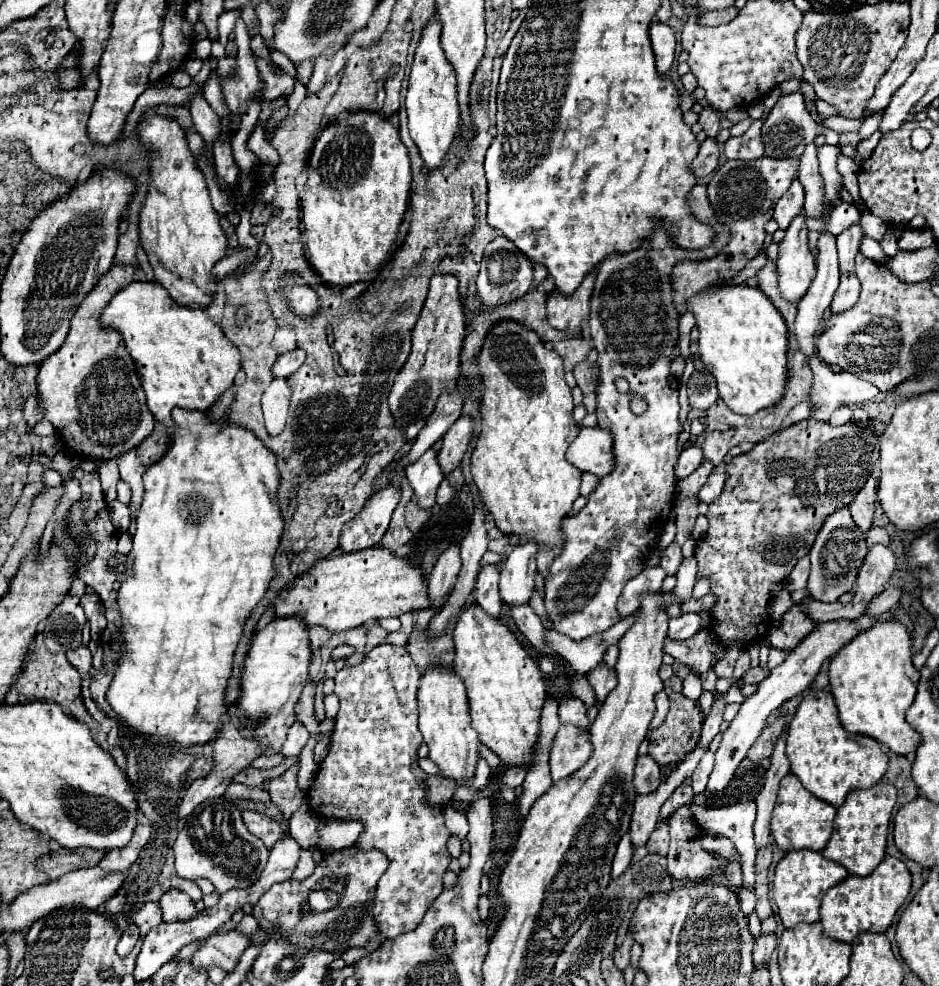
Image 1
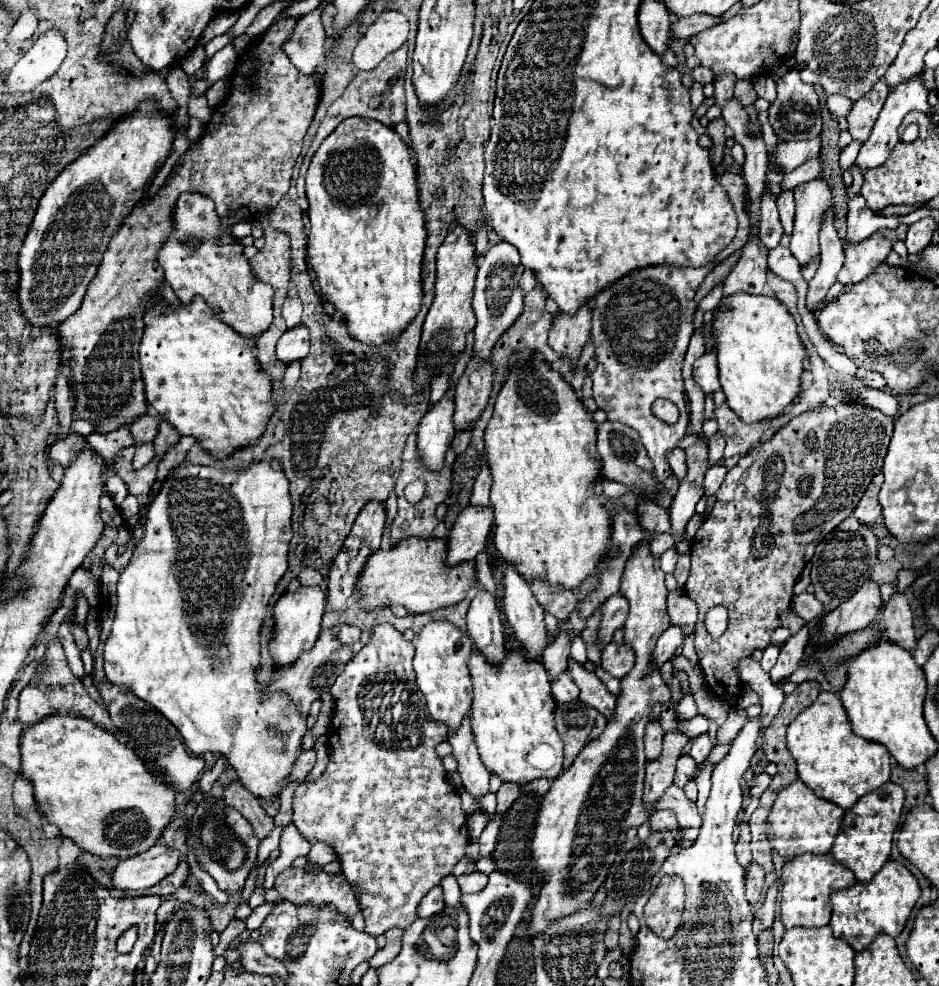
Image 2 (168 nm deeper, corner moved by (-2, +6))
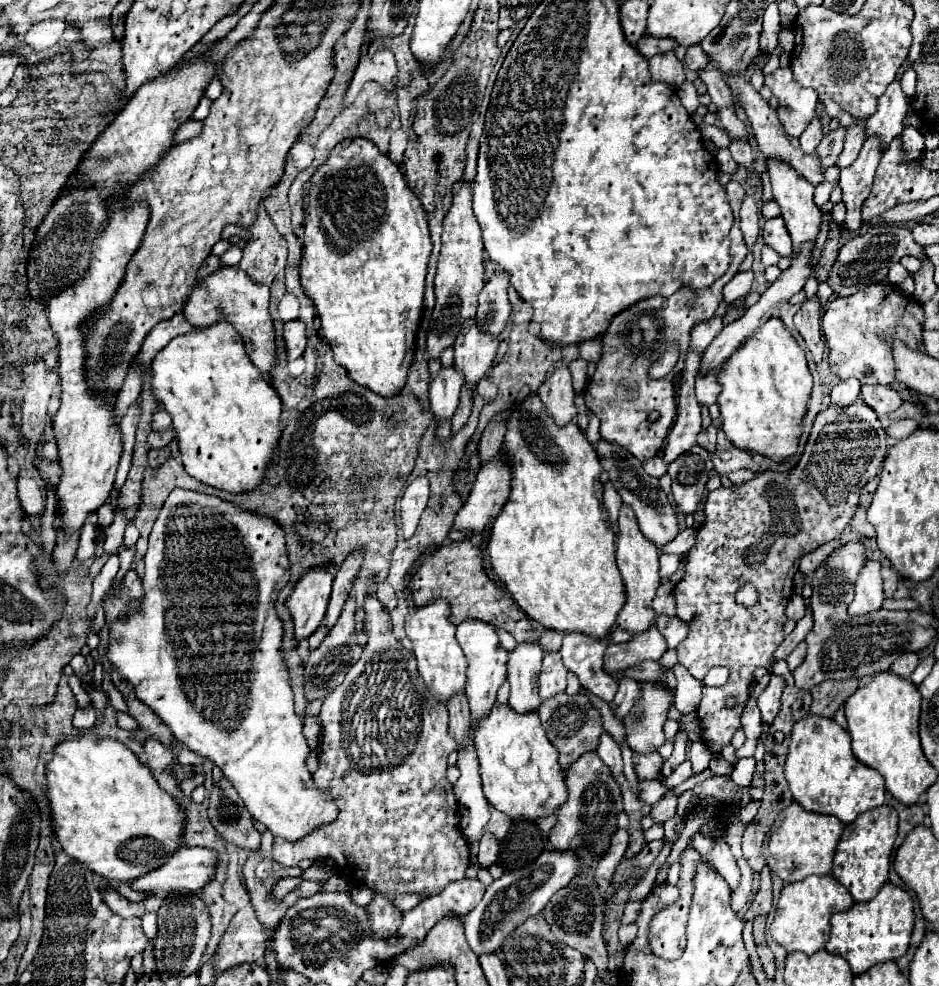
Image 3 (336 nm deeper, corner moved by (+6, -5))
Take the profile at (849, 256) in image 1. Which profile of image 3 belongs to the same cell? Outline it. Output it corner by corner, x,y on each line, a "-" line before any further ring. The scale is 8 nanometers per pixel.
871,136
863,142
859,158
849,168
841,170
839,186
843,190
843,202
847,206
845,226
853,234
861,232
861,226
863,226
863,222
861,222
861,204
871,192
873,176
875,176
879,160
881,160
879,142
877,142
875,136

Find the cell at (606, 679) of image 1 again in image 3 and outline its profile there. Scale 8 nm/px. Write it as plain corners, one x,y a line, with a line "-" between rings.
653,624
653,628
645,632
645,636
633,636
629,642
607,646
605,668
609,672
621,672
635,664
641,664
643,660
659,660
665,654
665,650
667,642

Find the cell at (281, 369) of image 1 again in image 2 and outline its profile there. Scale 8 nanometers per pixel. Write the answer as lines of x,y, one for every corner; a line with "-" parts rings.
305,325
289,329
277,343
277,359
281,363
301,361
309,353
309,331

